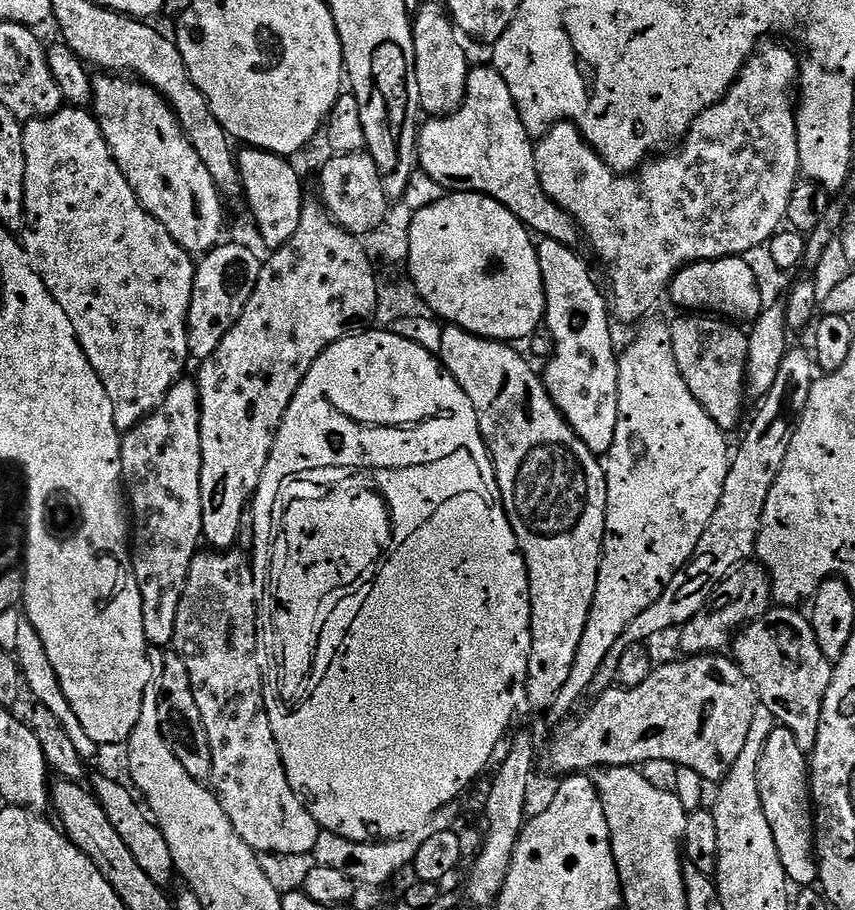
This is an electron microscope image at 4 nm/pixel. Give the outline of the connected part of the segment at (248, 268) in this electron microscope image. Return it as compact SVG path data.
M240 244L213 249L201 260L204 261L195 265L196 277L188 310L188 342L193 353L207 353L215 348L224 333L236 325L236 319L254 294L262 267L261 257L247 252Z

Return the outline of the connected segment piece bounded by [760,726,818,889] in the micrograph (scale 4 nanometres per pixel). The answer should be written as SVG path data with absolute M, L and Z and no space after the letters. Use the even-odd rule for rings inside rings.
M777 726L773 731L776 733L776 736L773 736L771 733L768 736L772 739L772 744L765 741L763 746L768 749L768 772L764 772L764 792L760 795L761 804L766 818L773 828L778 854L782 858L782 864L787 870L789 881L801 889L811 889L818 880L818 862L813 855L809 854L808 856L806 852L806 840L804 838L806 829L800 826L799 823L796 823L796 812L794 812L794 798L796 798L796 794L792 796L792 792L796 792L796 788L800 790L802 786L807 786L807 784L802 784L802 782L810 782L810 776L802 776L802 772L810 772L810 770L802 770L802 758L804 756L798 756L794 750L790 750L790 746L793 743L790 742L791 729Z

